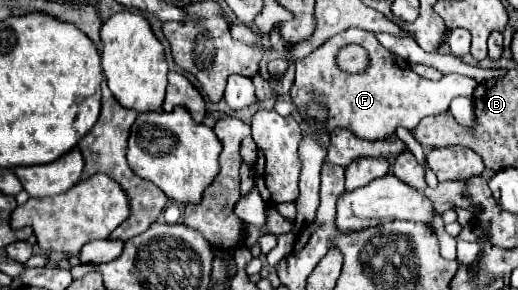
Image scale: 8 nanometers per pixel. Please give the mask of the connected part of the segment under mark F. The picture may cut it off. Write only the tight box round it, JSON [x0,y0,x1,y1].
[291,28,477,140]

